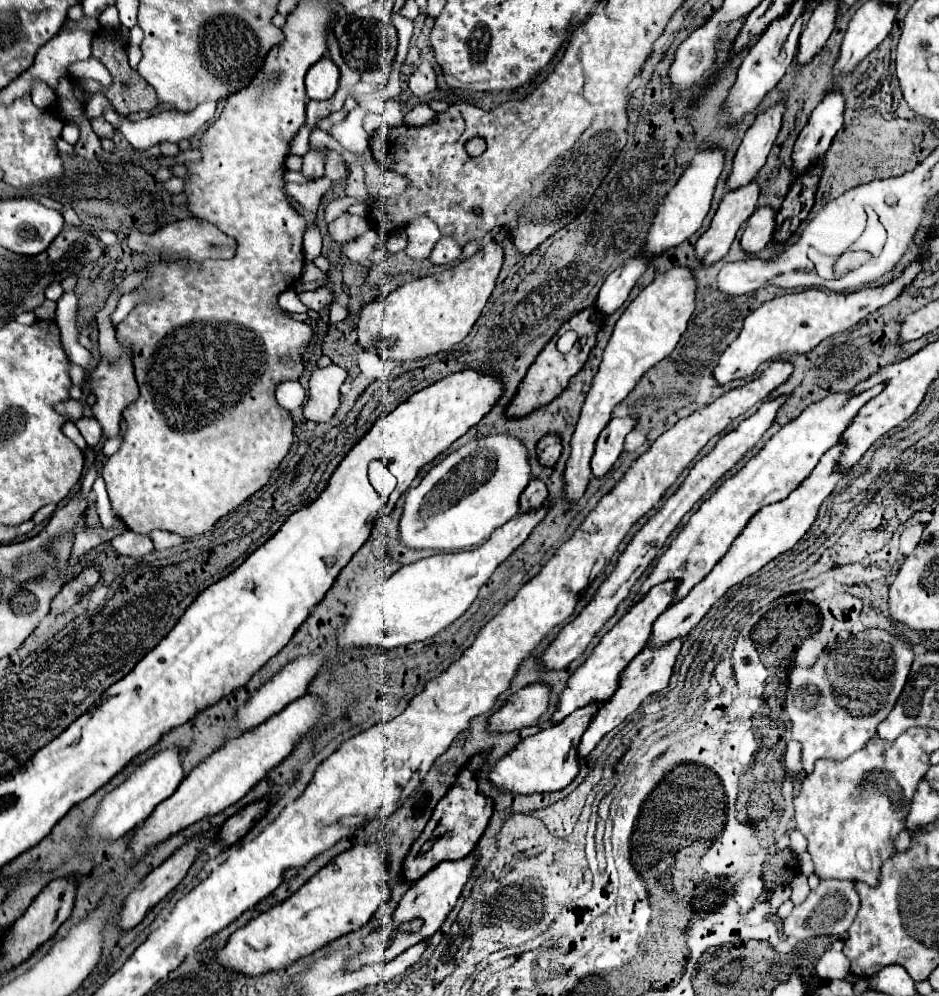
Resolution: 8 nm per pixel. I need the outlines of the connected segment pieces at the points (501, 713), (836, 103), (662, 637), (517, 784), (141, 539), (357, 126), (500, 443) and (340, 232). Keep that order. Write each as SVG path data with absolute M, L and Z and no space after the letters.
M532 684L508 698L508 702L488 718L488 732L512 732L534 726L548 708L550 688L546 684Z
M836 90L832 96L824 96L822 102L812 110L808 124L800 132L794 146L794 168L804 172L804 168L818 162L832 144L832 138L842 128L844 96Z
M836 444L834 448L830 448L820 458L818 466L812 470L812 476L808 476L808 480L804 480L804 484L800 484L800 488L796 488L788 498L760 508L760 512L756 512L756 516L752 516L752 520L746 524L744 532L740 532L740 536L732 542L730 550L722 556L722 560L716 564L716 568L712 568L712 572L702 582L698 582L684 600L668 606L668 610L664 610L658 616L656 624L652 626L652 636L648 638L648 644L652 644L652 648L660 646L660 644L668 644L668 640L684 638L704 618L708 608L712 608L712 604L716 600L720 600L728 588L738 584L738 578L748 578L748 576L756 574L762 566L766 566L766 564L762 564L762 560L778 558L776 554L784 554L786 550L790 550L808 532L808 528L816 520L820 504L826 500L826 496L830 496L834 486L838 486L842 480L842 470L834 470L836 460L842 450L844 450L842 444Z
M590 704L588 708L578 708L572 716L568 716L568 720L562 720L556 726L550 726L534 736L520 740L512 752L508 752L504 758L500 758L490 768L490 774L488 774L490 784L496 786L500 792L522 794L522 796L556 792L556 790L566 788L578 774L580 760L578 760L576 748L580 744L584 730L590 724L592 714L596 714L598 708L600 708L600 704Z
M126 530L124 534L116 536L112 540L112 546L118 554L124 554L124 556L144 556L148 552L154 550L154 544L150 540L150 536L144 536L144 534L136 534L132 530Z
M356 106L348 118L332 128L331 136L334 136L346 150L352 150L356 154L362 154L368 150L368 142L370 142L370 136L368 132L362 128L362 120L366 116L366 108L362 106Z
M506 432L476 438L466 446L460 446L440 464L436 464L416 488L408 490L404 514L400 520L400 540L408 548L436 548L446 552L466 550L482 544L496 528L500 528L520 512L520 494L530 482L528 458L528 448L516 436L510 436Z
M344 214L340 218L336 218L332 224L328 224L328 232L330 236L340 244L348 244L348 240L356 240L356 236L362 236L364 232L368 232L370 226L366 222L366 218L360 216L352 216L352 214Z

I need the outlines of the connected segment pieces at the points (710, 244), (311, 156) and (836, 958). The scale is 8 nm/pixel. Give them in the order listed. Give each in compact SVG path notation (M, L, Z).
M752 180L752 184L730 190L722 198L710 228L696 242L696 256L700 260L712 264L728 254L736 232L756 210L758 194L760 194L760 186L756 180Z
M310 150L306 156L304 156L304 166L302 166L302 172L308 176L308 178L322 178L324 176L324 154L326 150Z
M828 950L816 964L816 974L822 980L836 980L836 978L846 978L848 976L850 962L842 952Z

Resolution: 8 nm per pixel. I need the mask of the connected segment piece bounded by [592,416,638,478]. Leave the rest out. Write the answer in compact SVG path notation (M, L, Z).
M628 416L628 418L612 418L606 424L606 428L598 436L596 452L592 456L592 474L594 476L600 478L612 468L612 464L618 460L618 456L622 452L626 434L632 432L636 422L638 422L636 416Z

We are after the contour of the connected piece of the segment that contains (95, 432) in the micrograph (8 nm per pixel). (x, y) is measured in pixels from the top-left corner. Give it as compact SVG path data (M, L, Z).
M82 416L82 418L76 420L74 424L76 424L76 428L80 430L80 434L84 436L86 444L88 444L90 448L94 448L96 444L102 442L102 428L100 428L100 424L98 424L92 416Z

